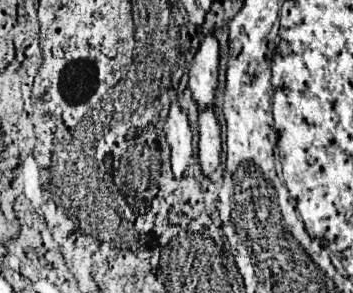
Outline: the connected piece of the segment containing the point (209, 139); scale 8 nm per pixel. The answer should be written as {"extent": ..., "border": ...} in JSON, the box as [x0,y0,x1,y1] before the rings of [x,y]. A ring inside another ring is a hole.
{"extent":[199,107,221,175],"border":[[[213,107],[199,111],[199,163],[203,175],[209,175],[219,165],[221,155],[221,127]]]}

